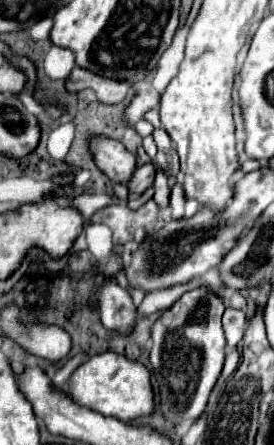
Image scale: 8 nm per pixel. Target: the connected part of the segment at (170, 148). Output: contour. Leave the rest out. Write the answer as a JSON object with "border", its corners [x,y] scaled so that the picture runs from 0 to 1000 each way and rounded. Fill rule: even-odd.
{"border":[[[562,290],[555,294],[555,308],[562,308],[569,330],[577,330],[569,362],[606,384],[606,380],[628,375],[628,362],[650,362],[650,344],[635,335],[635,321],[620,317],[620,308],[613,308],[613,299],[599,290]]]}

